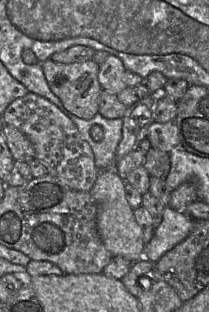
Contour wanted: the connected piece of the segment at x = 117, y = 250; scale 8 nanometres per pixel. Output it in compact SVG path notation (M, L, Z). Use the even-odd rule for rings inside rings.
M117 163L116 166L110 166L106 170L99 170L90 192L97 205L97 229L106 249L112 256L123 256L131 262L144 257L143 232L134 217L134 209L127 201L125 181L117 172Z

